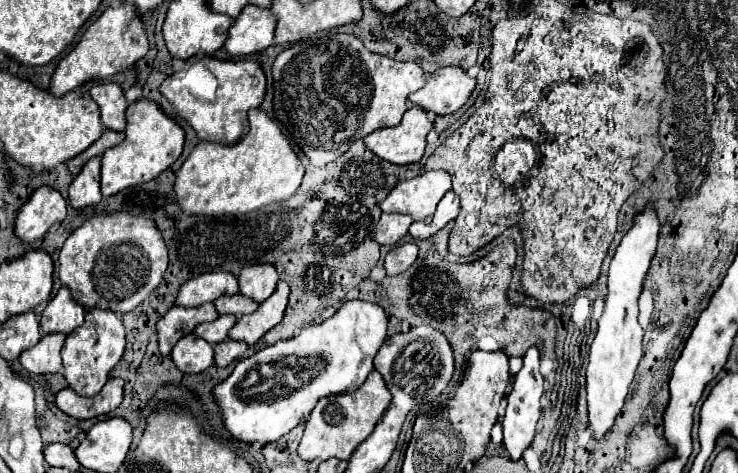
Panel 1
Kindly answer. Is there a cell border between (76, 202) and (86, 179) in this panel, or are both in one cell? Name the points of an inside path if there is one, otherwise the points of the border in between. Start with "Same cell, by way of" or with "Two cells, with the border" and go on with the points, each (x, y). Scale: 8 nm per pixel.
Same cell, by way of (86, 199), (88, 192)

